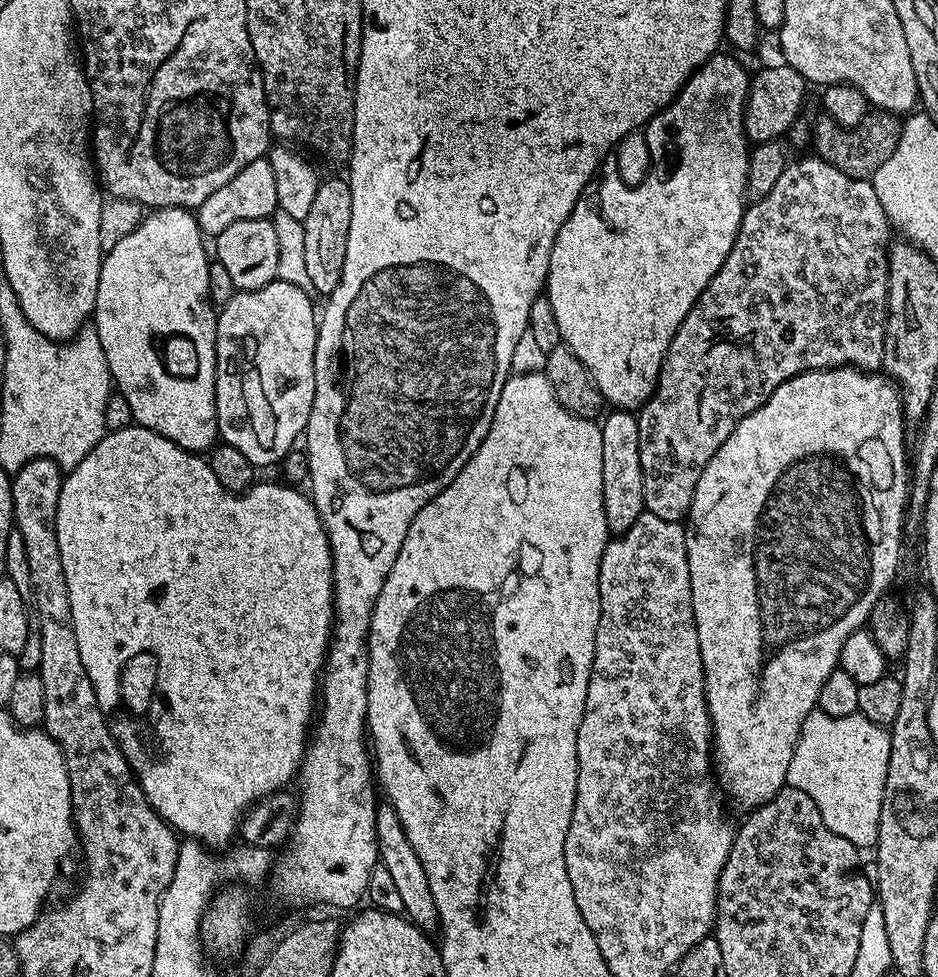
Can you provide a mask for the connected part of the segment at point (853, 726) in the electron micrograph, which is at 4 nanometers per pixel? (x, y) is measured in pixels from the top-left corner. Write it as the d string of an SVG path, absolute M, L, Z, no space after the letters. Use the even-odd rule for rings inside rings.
M819 710L812 712L800 731L794 758L790 758L787 787L802 790L802 794L810 794L810 798L814 798L814 806L818 806L818 814L822 814L822 822L826 822L826 826L830 826L834 834L842 834L842 838L846 838L846 842L850 842L855 848L871 849L880 829L891 741L887 727L870 722L859 714L834 718Z

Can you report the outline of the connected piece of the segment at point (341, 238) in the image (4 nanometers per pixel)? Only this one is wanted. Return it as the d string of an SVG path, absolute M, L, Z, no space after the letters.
M321 179L318 194L310 205L310 214L306 214L306 271L310 278L312 292L321 292L324 298L331 296L342 278L342 266L346 262L346 238L350 234L350 214L352 213L352 195L347 179Z

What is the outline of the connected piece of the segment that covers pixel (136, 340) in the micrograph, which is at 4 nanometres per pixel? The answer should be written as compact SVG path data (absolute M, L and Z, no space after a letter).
M158 208L141 222L114 250L106 253L100 277L98 278L98 294L96 295L96 310L94 313L94 327L98 338L102 342L102 350L106 354L108 369L112 375L115 391L130 402L133 421L141 428L149 428L162 438L182 446L187 452L204 454L217 443L220 427L216 421L215 378L216 378L216 322L217 309L208 298L208 266L210 252L204 249L206 237L200 231L195 215L186 208Z

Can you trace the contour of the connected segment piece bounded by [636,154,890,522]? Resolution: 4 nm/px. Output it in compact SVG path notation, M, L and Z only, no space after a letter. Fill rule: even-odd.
M809 154L805 160L793 159L788 169L778 178L778 186L766 194L766 198L749 203L744 209L744 217L740 223L738 234L734 238L734 246L722 262L718 274L702 290L702 294L694 302L692 309L686 314L682 326L674 334L660 368L660 376L656 380L656 388L652 396L639 409L638 422L638 454L642 462L644 477L642 478L642 494L645 509L657 515L658 518L683 521L688 515L688 508L694 498L694 490L698 486L698 478L702 478L702 470L706 470L706 462L718 454L718 446L730 438L734 426L746 418L782 382L794 378L803 372L817 372L819 368L858 368L865 372L876 372L884 363L884 343L886 342L886 326L888 325L888 250L890 247L890 225L888 215L882 210L882 202L878 202L878 194L871 180L859 180L842 174L830 162L820 159L815 154Z

